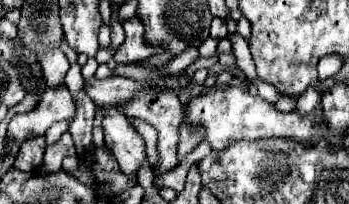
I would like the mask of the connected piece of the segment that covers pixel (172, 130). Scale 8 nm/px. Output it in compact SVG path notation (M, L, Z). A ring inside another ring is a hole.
M145 92L139 100L133 100L123 108L127 116L139 116L149 122L159 132L157 142L157 164L153 166L155 174L165 174L179 166L177 144L179 144L179 126L183 122L183 104L173 92Z

